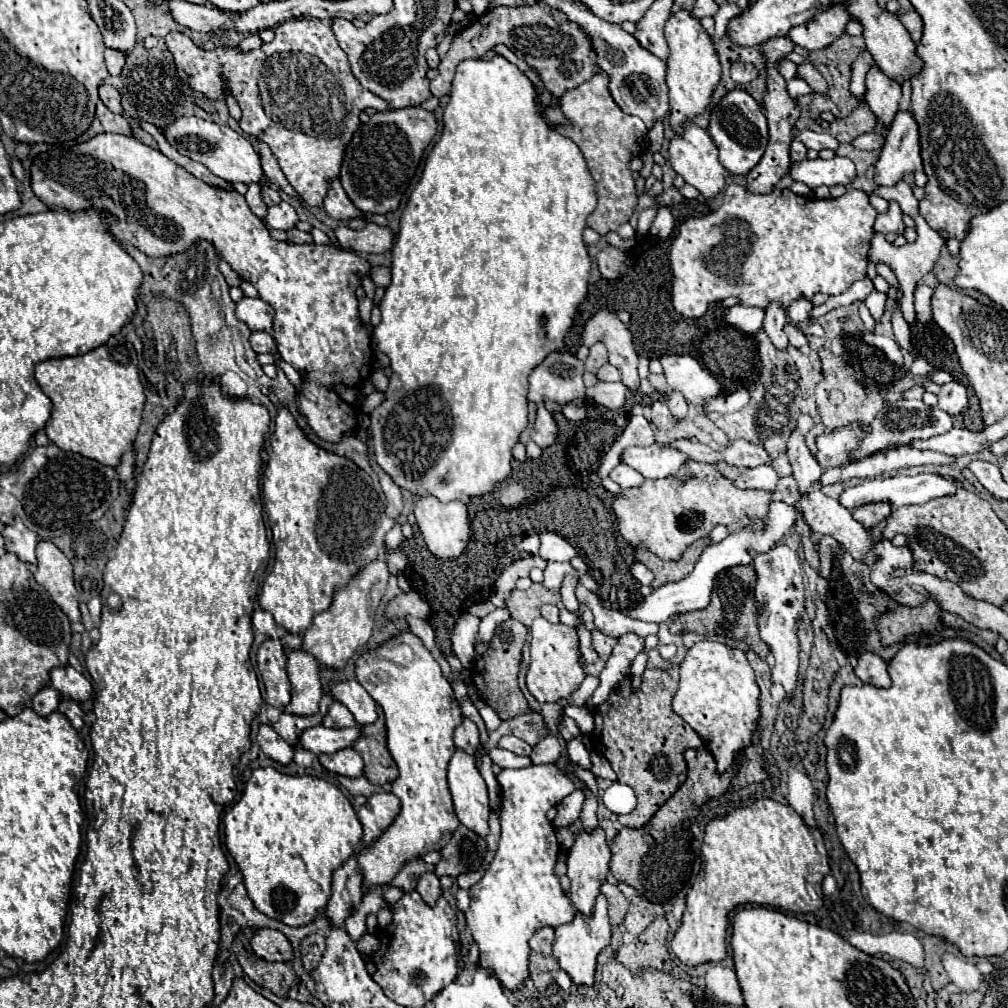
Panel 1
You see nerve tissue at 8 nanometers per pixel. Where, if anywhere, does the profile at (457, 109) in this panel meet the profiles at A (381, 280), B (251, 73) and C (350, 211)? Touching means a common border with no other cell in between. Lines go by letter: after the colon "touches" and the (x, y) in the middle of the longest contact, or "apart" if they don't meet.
A: touches (391, 278)
B: apart
C: apart

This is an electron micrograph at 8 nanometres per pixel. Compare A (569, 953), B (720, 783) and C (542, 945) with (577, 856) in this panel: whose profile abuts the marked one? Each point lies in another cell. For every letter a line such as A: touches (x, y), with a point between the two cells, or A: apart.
A: touches (592, 910)
B: touches (611, 856)
C: apart

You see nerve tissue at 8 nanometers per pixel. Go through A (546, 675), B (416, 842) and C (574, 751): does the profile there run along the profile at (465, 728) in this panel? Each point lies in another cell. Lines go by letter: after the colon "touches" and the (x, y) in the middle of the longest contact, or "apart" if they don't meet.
A: apart
B: touches (454, 730)
C: apart

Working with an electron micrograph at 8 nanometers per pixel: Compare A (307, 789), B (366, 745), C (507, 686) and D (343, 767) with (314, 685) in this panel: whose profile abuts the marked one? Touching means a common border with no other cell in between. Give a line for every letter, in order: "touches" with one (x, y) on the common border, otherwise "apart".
A: apart
B: apart
C: apart
D: apart

